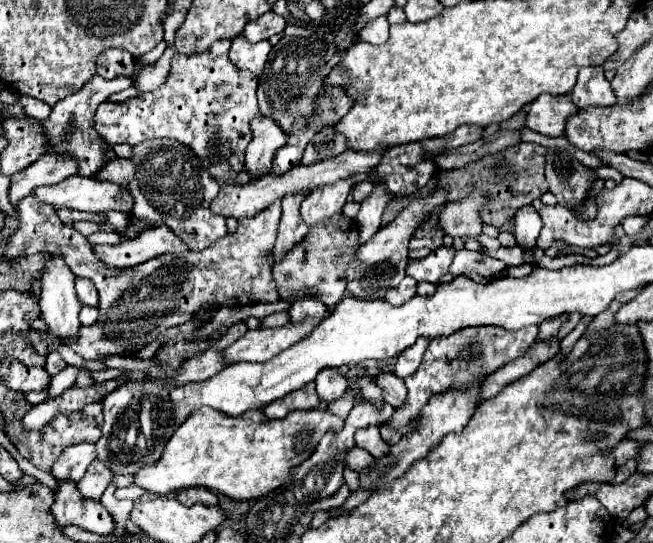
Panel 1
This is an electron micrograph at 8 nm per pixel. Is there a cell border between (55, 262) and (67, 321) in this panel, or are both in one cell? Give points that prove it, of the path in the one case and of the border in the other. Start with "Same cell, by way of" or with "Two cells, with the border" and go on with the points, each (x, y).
Same cell, by way of (68, 305)

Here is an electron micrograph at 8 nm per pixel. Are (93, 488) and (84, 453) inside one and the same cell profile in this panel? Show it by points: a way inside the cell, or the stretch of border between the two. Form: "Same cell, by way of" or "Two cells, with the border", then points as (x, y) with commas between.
Two cells, with the border (77, 484), (82, 480), (82, 477), (84, 477), (84, 475), (86, 474), (88, 467), (96, 460)

